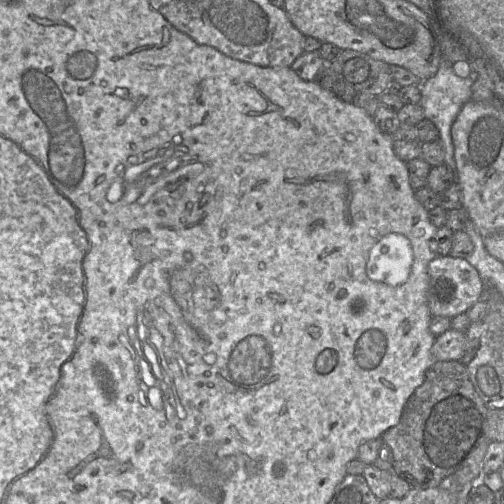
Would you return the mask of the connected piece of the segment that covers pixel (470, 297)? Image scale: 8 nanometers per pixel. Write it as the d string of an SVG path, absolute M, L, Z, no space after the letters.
M436 255L428 264L428 307L432 316L454 316L465 313L477 301L484 298L484 283L474 266L465 258Z

